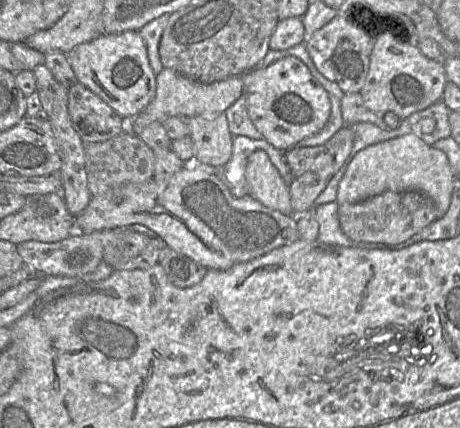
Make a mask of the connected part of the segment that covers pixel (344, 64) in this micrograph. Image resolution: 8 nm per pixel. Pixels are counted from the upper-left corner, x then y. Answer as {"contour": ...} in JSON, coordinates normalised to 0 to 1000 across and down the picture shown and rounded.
{"contour":[[[761,96],[737,98],[722,126],[730,194],[748,217],[780,215],[802,164],[802,131]]]}

